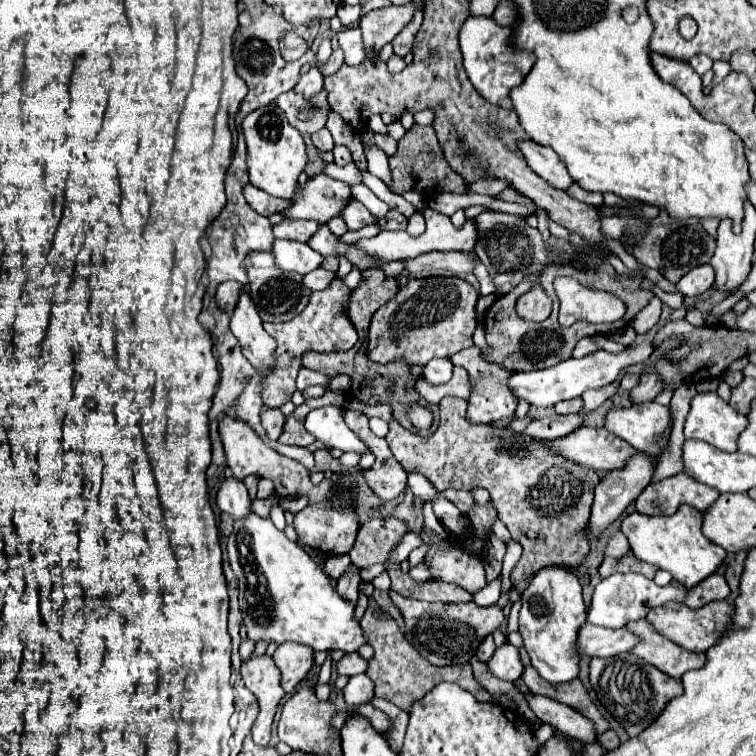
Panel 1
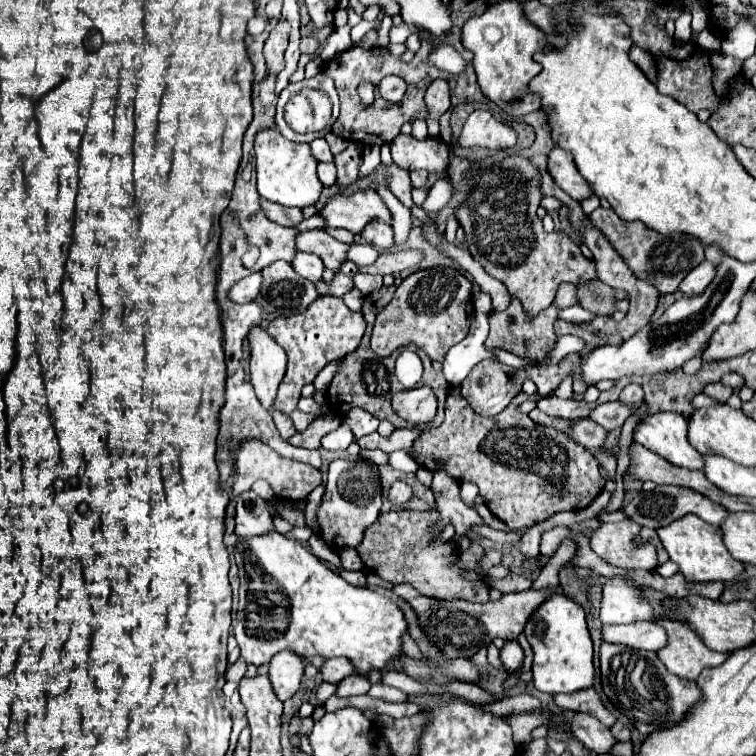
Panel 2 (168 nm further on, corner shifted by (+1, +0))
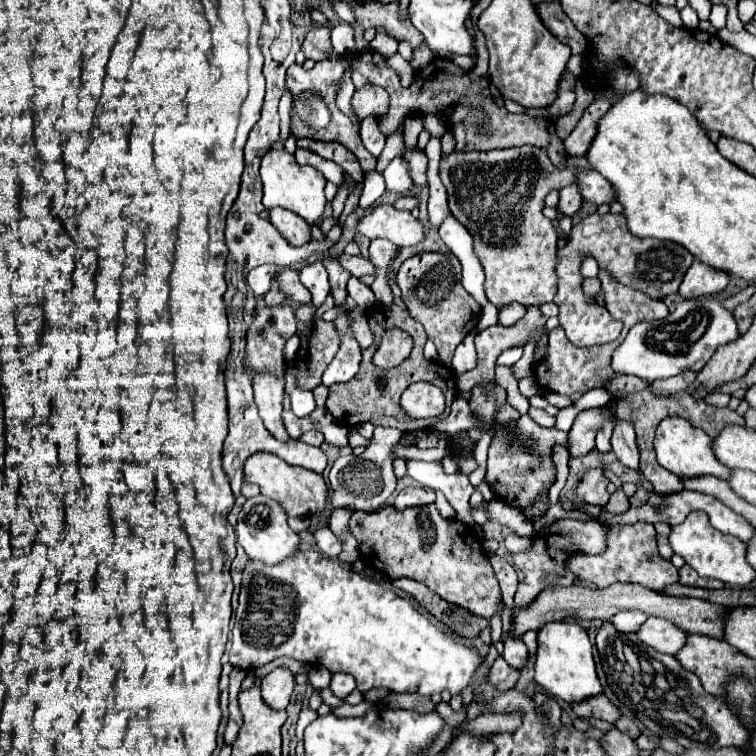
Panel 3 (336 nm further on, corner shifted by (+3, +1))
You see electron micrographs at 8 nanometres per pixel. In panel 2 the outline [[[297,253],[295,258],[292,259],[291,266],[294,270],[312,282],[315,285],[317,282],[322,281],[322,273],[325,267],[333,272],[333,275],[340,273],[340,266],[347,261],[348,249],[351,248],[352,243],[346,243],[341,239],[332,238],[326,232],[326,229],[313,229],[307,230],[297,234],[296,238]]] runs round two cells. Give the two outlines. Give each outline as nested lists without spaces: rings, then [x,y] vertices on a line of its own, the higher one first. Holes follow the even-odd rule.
[[[326,229],[307,230],[297,234],[297,251],[316,254],[324,266],[333,272],[340,273],[340,266],[347,261],[348,249],[352,243],[332,238]]]
[[[297,251],[291,266],[301,277],[312,282],[312,285],[322,281],[325,266],[320,258],[316,257],[316,254]]]

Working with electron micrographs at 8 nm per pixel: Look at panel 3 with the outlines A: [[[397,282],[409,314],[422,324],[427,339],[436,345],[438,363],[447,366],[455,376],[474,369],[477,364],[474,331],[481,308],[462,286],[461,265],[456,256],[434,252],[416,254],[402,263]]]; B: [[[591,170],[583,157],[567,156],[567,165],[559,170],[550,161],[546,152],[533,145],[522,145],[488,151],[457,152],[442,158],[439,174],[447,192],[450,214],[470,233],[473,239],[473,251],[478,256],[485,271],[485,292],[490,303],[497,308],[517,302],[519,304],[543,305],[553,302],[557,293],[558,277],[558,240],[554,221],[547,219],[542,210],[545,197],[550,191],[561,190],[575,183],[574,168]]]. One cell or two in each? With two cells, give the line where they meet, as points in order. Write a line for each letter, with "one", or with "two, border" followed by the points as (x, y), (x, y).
A: two, border (473, 333), (471, 332), (455, 348), (449, 368)
B: one

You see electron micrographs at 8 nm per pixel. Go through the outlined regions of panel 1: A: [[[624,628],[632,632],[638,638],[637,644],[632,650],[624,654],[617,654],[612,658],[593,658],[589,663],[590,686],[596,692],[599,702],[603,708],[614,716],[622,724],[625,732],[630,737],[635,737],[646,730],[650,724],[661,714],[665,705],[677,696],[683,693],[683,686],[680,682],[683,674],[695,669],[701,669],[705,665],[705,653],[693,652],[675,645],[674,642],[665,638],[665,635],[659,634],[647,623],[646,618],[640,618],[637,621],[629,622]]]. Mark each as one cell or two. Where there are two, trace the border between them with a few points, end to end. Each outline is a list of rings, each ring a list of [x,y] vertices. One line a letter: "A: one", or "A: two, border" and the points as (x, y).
A: two, border (629, 651), (654, 665), (679, 680)

